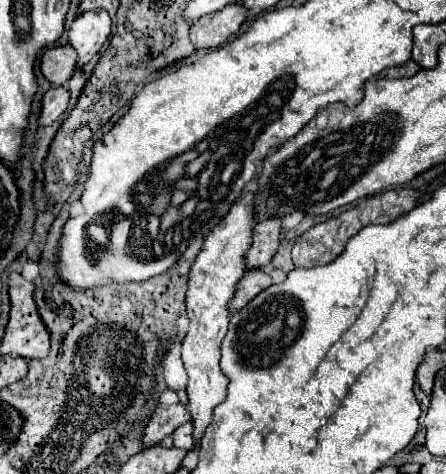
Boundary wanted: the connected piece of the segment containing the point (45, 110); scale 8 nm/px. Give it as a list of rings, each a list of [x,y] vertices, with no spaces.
[[[66,85],[50,89],[42,99],[40,125],[50,125],[56,119],[60,119],[68,111],[68,101],[70,101],[70,89]]]

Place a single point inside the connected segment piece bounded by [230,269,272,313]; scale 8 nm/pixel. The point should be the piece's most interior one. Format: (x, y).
(255, 280)

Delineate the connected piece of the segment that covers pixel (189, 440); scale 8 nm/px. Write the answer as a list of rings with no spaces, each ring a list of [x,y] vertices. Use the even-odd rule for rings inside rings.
[[[184,423],[180,425],[174,433],[172,433],[172,439],[174,439],[174,447],[178,449],[184,449],[184,451],[192,451],[194,449],[194,425],[192,423]]]

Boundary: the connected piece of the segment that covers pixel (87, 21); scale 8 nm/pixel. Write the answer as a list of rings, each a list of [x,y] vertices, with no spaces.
[[[86,11],[70,25],[70,45],[78,53],[78,67],[86,65],[110,39],[112,19],[108,11]]]

